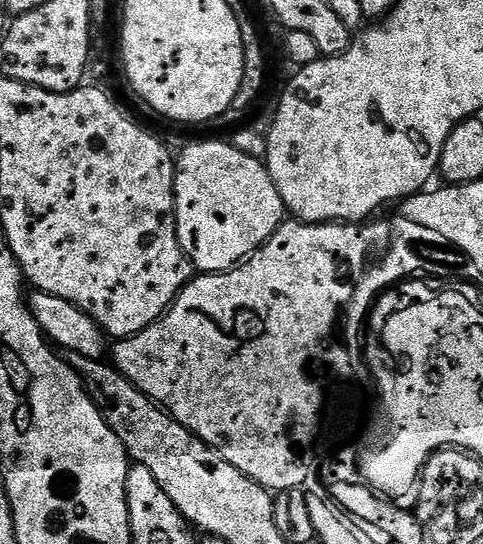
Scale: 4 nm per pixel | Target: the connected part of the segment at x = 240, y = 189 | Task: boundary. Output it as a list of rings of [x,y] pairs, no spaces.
[[[226,140],[199,141],[175,162],[175,230],[181,247],[200,274],[227,273],[243,264],[279,229],[285,220],[283,200],[260,158],[250,157]]]

